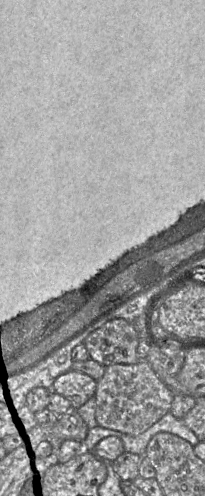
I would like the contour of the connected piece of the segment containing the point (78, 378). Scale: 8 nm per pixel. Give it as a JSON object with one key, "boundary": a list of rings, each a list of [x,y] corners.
{"boundary":[[[71,369],[54,381],[51,390],[68,399],[73,408],[79,408],[95,397],[97,384],[91,376]]]}

